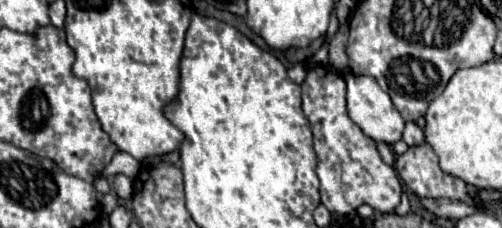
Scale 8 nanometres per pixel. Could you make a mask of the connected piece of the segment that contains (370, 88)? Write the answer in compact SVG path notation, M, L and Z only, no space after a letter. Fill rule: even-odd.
M352 72L346 74L346 84L348 84L348 114L350 118L362 128L362 132L366 136L370 136L376 142L386 142L386 144L396 144L398 140L402 140L402 130L404 130L404 118L400 116L400 112L396 110L396 106L392 104L390 96L376 84L376 80L372 80L370 76L352 76Z

